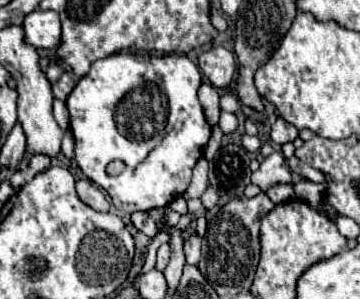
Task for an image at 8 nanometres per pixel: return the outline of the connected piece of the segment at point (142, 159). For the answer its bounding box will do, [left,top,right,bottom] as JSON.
[66,53,212,215]

